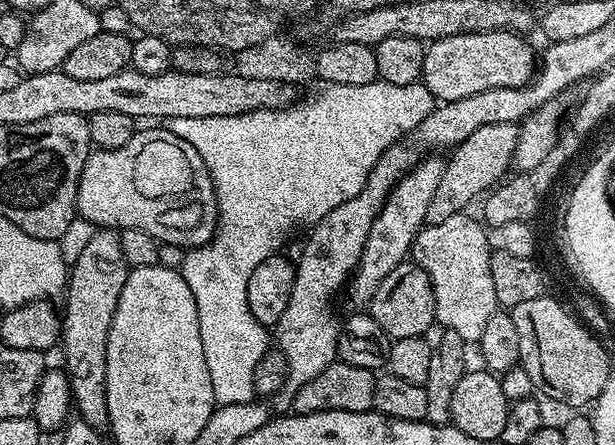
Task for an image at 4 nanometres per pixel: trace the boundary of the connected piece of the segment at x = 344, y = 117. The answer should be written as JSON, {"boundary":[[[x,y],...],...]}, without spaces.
{"boundary":[[[379,78],[366,86],[324,84],[309,100],[303,100],[288,108],[166,121],[169,132],[198,150],[216,191],[220,215],[216,220],[216,233],[201,248],[185,251],[182,275],[198,308],[202,352],[218,406],[238,405],[254,398],[251,391],[254,369],[270,350],[272,336],[267,325],[258,322],[249,312],[250,274],[254,274],[258,262],[277,255],[283,249],[280,247],[284,239],[299,224],[311,225],[330,214],[330,210],[342,206],[342,202],[350,202],[350,198],[357,196],[384,151],[392,144],[399,144],[438,106],[436,97],[422,82],[394,86],[394,82]]]}

